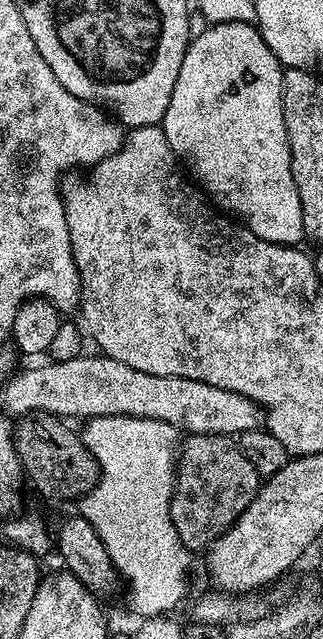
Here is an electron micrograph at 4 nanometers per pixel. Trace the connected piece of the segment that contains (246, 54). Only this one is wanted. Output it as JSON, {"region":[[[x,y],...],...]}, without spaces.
{"region":[[[225,22],[224,24],[212,24],[204,29],[200,36],[198,33],[192,39],[185,50],[185,58],[181,62],[181,70],[178,72],[177,82],[173,86],[173,98],[169,98],[169,110],[165,110],[165,118],[161,125],[165,138],[176,157],[186,165],[189,172],[189,167],[191,167],[190,175],[193,177],[194,183],[206,193],[212,205],[218,206],[224,213],[238,218],[244,228],[257,234],[257,238],[265,238],[265,242],[298,245],[304,239],[303,219],[301,218],[301,198],[297,194],[297,186],[293,182],[291,151],[283,117],[284,65],[280,64],[279,59],[273,54],[273,50],[269,50],[265,38],[259,33],[259,29],[254,23]]]}

